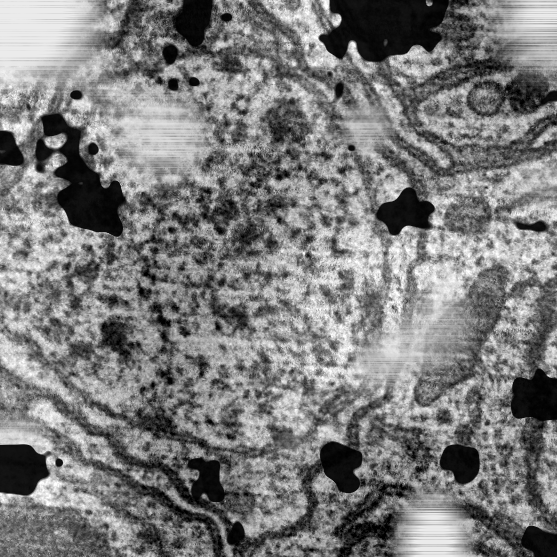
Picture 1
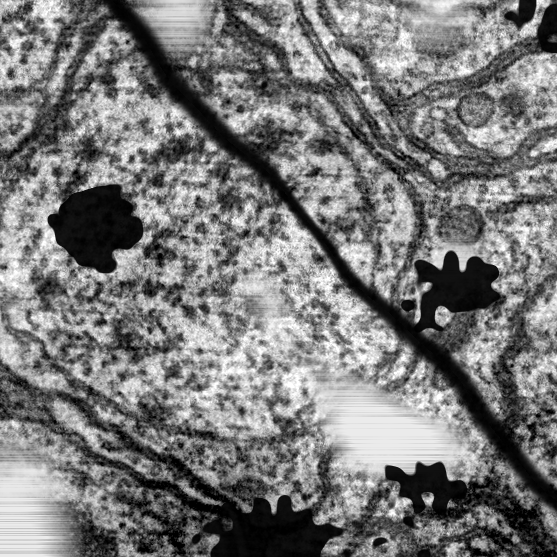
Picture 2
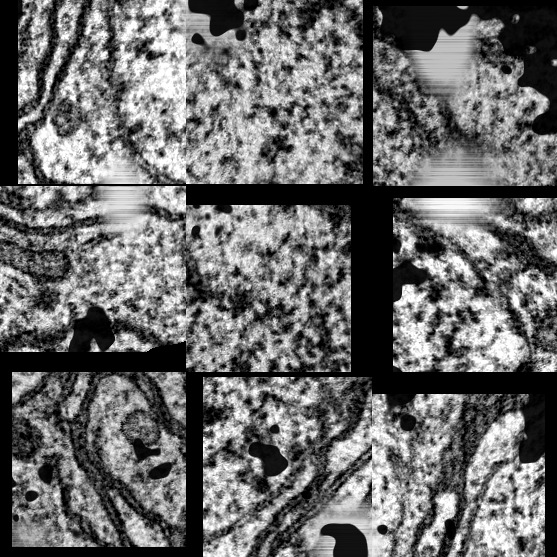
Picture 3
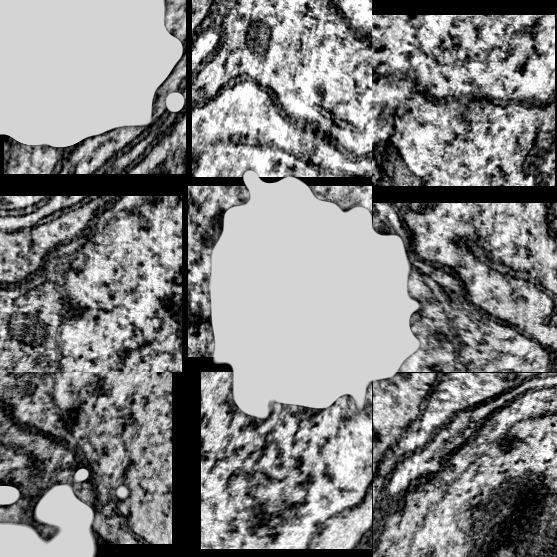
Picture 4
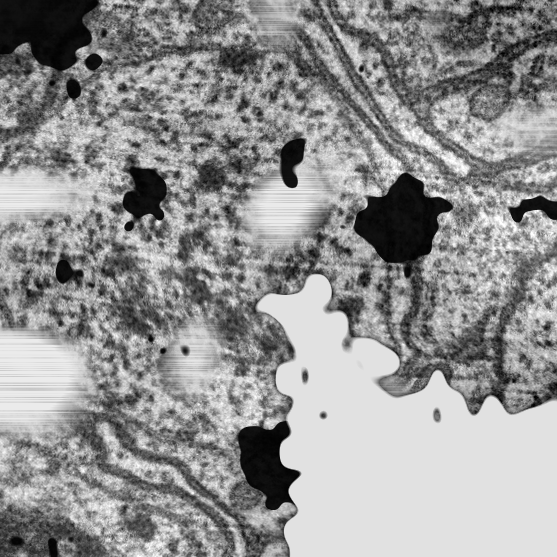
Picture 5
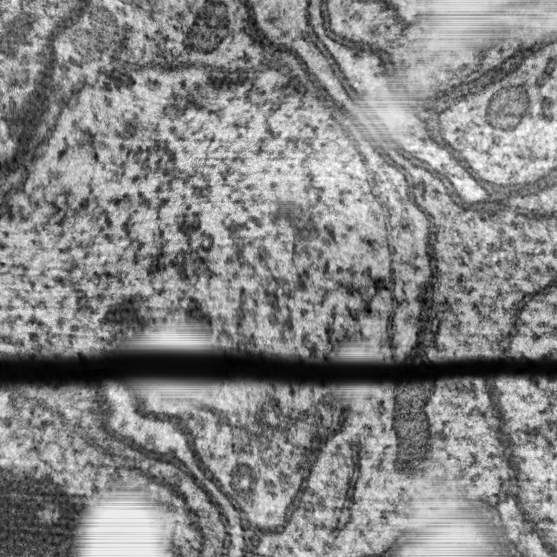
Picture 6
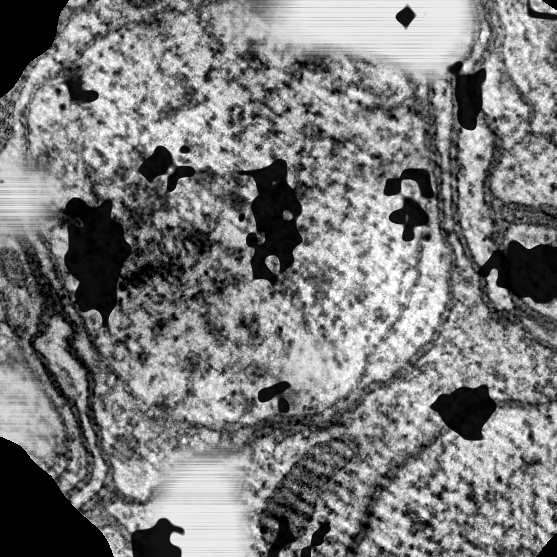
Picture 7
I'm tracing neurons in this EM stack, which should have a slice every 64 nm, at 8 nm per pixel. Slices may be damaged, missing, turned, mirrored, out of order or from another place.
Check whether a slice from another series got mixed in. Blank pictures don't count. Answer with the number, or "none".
none

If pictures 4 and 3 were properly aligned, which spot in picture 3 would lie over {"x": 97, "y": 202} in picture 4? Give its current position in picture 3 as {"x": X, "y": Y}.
{"x": 323, "y": 486}

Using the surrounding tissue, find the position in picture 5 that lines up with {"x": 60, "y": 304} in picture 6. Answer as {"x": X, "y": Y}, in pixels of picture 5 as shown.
{"x": 64, "y": 244}

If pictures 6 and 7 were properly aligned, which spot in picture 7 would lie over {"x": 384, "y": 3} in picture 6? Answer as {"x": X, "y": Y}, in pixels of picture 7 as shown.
{"x": 526, "y": 99}

